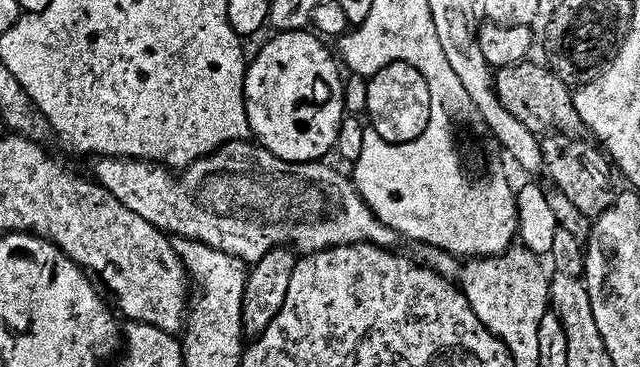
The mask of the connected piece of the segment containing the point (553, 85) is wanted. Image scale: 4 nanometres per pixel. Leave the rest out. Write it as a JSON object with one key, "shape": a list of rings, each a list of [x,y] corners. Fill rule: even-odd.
{"shape":[[[522,62],[506,68],[496,69],[493,88],[497,91],[499,102],[527,126],[527,130],[538,134],[558,134],[580,137],[583,125],[579,110],[575,110],[573,92],[570,85],[564,84],[544,63]]]}

